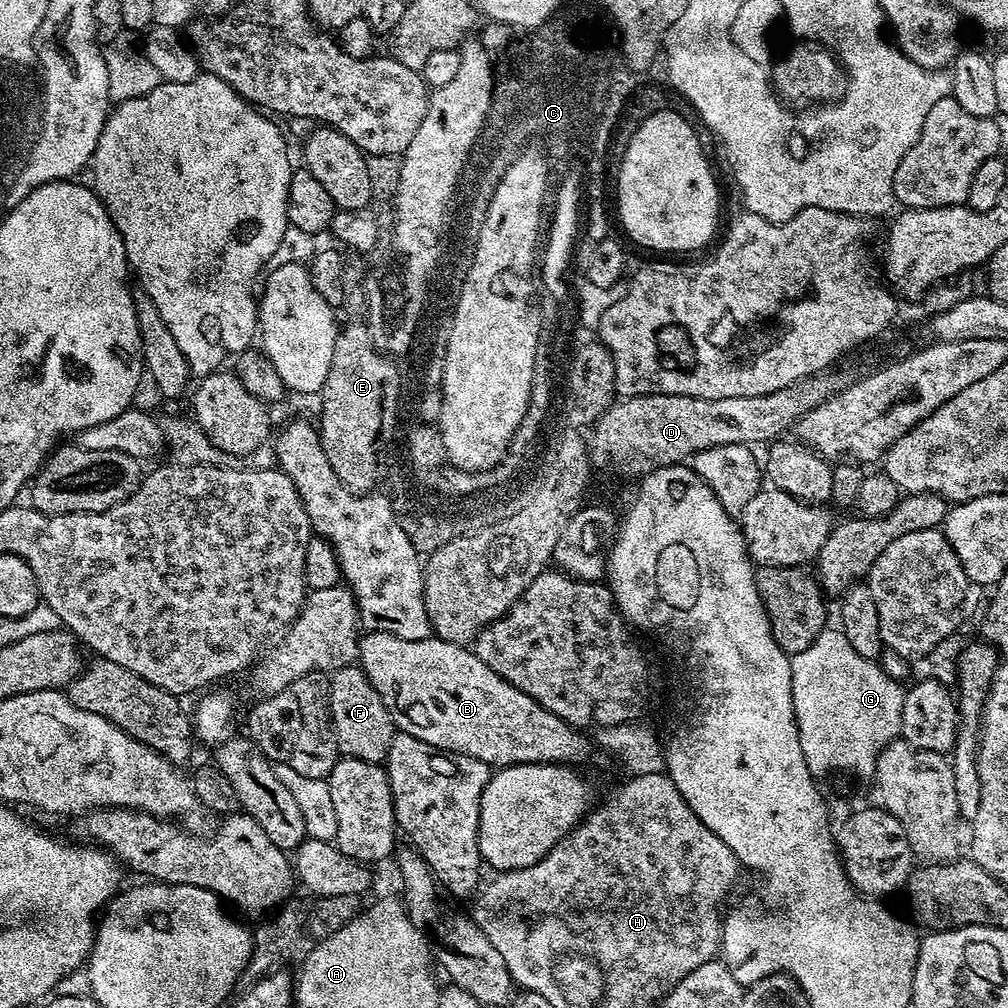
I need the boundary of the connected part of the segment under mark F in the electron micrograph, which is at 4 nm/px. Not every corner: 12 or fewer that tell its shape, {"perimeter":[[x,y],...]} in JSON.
{"perimeter":[[363,668],[328,681],[341,757],[387,761],[398,729]]}

